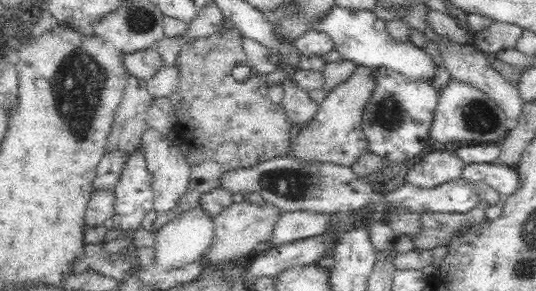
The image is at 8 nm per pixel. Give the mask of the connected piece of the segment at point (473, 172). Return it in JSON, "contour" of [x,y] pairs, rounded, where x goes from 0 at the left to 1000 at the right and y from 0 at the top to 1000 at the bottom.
{"contour":[[[882,560],[864,574],[858,612],[877,629],[905,629],[935,674],[946,677],[968,646],[968,608],[959,574],[925,560]]]}

